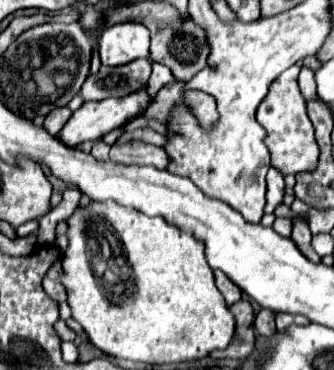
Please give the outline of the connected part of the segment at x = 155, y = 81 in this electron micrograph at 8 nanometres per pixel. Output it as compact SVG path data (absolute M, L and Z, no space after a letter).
M153 63L153 73L151 73L151 79L149 79L149 85L147 85L147 95L149 95L149 99L155 99L155 95L159 93L159 89L161 89L163 85L169 85L171 81L173 81L171 71L169 71L165 65Z

